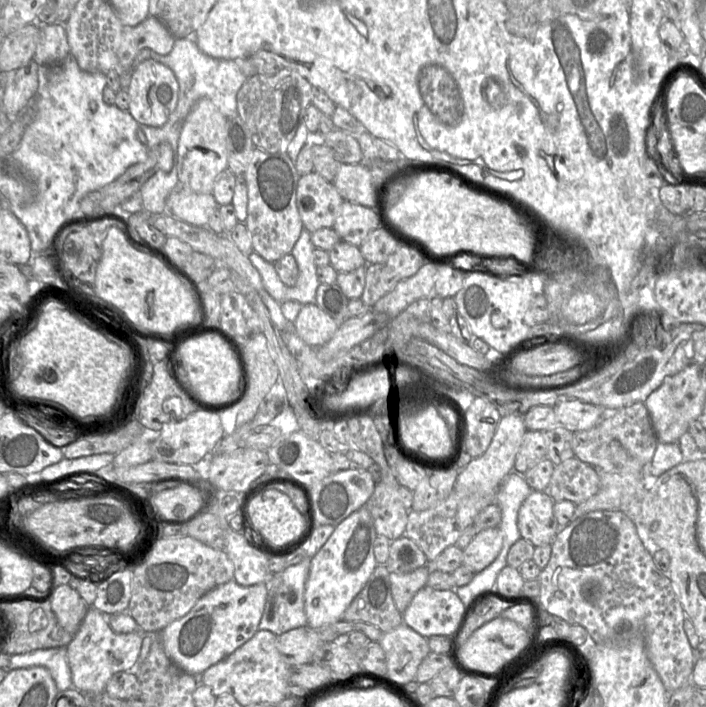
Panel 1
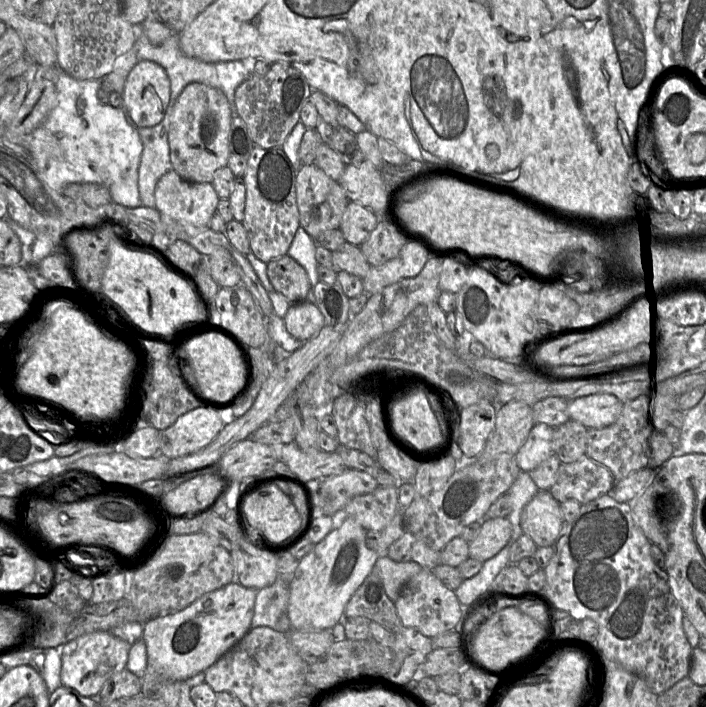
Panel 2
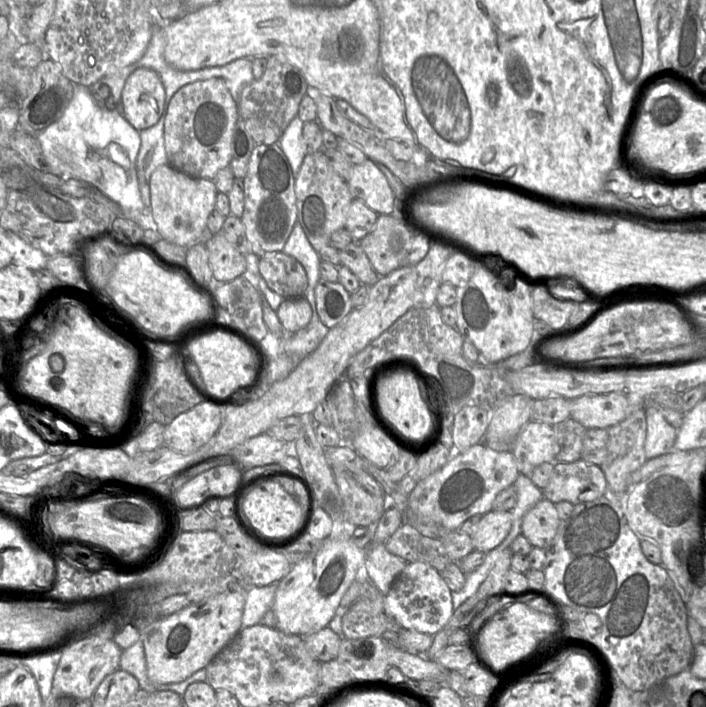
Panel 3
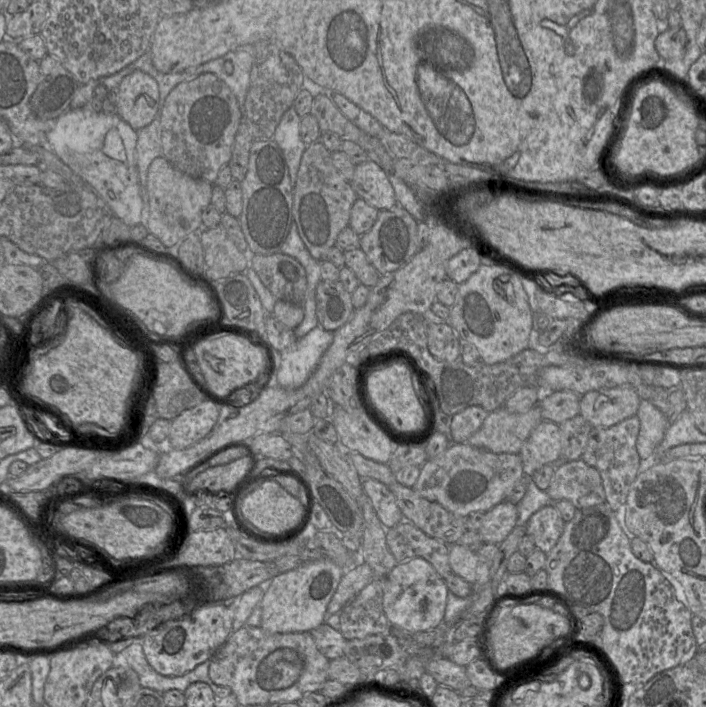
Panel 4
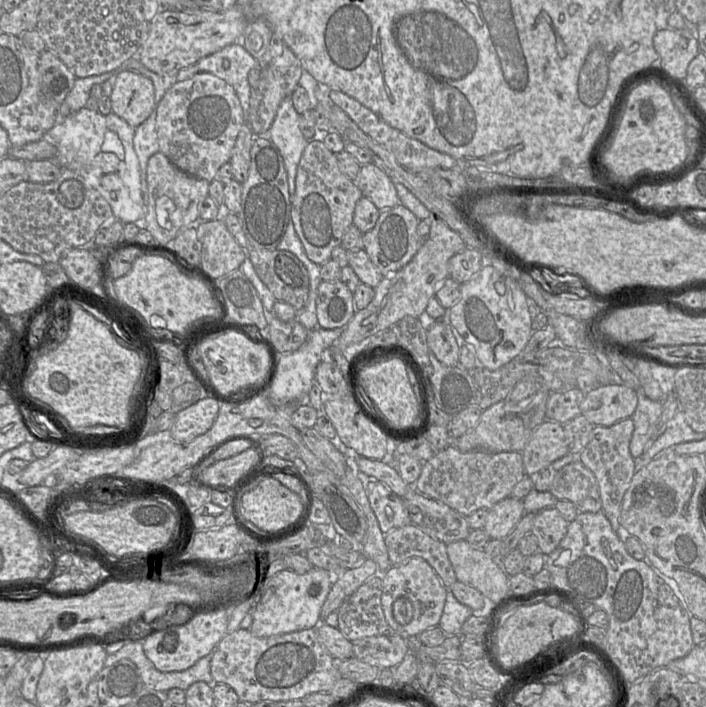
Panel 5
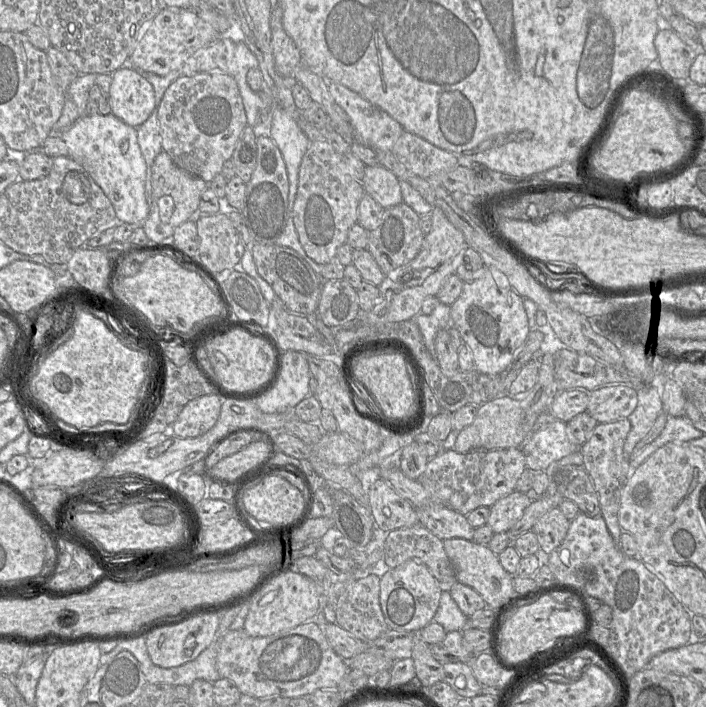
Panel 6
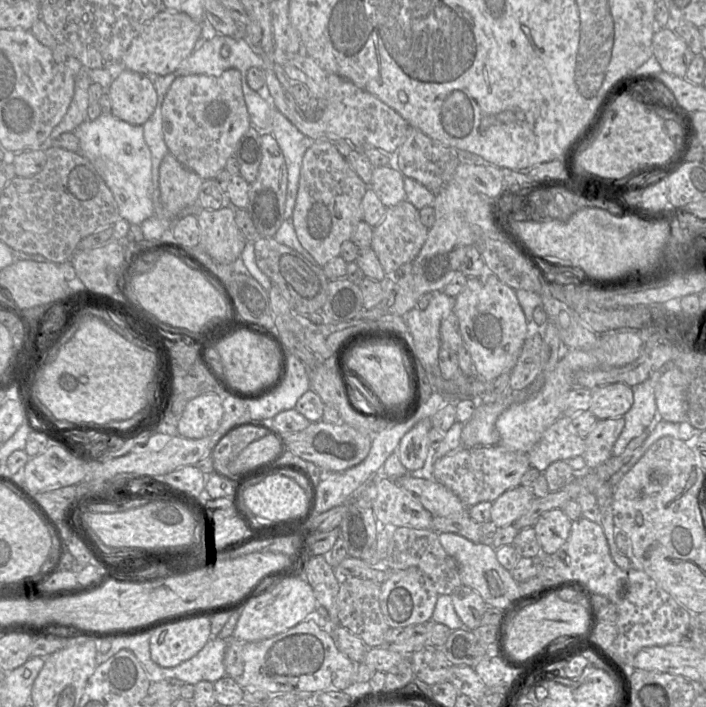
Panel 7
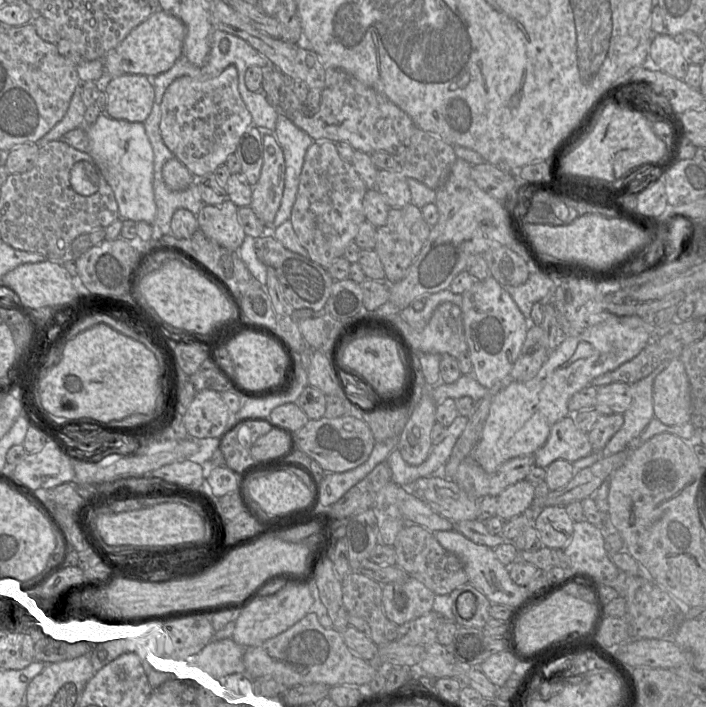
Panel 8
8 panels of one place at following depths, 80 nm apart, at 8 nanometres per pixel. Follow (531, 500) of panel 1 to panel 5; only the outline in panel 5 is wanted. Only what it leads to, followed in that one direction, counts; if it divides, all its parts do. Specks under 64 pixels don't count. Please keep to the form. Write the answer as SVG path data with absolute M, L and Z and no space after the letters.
M555 507L536 513L531 533L536 537L542 554L549 555L556 549L567 533L568 524Z

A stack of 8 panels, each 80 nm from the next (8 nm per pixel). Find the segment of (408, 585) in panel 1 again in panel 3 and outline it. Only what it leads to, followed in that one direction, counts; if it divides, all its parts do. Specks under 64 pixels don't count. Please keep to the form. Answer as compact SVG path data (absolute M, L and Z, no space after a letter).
M372 543L366 549L364 566L368 577L384 596L407 564L404 559L391 554L385 544Z

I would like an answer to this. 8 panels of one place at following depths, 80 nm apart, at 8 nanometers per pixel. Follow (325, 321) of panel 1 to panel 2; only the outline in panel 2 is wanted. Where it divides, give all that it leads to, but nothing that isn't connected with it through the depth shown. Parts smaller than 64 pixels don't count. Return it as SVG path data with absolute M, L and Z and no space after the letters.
M310 301L292 302L283 321L288 332L301 342L310 340L326 326L320 309Z

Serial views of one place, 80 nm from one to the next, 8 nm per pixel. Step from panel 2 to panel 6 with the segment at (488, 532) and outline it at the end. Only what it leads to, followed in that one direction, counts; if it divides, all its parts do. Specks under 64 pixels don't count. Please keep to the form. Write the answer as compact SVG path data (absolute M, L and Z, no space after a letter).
M513 491L490 507L487 525L494 534L508 532L522 518L531 501L526 493Z

